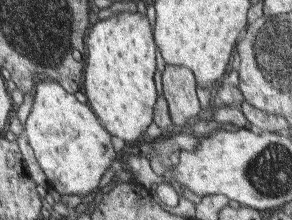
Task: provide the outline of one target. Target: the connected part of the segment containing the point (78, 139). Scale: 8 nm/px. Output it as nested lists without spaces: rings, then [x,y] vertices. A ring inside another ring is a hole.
[[[45,80],[36,85],[33,106],[24,131],[45,172],[49,187],[61,195],[85,196],[98,189],[103,173],[118,157],[111,143],[111,135],[99,125],[99,120],[94,111],[79,103],[75,95],[60,83]]]

